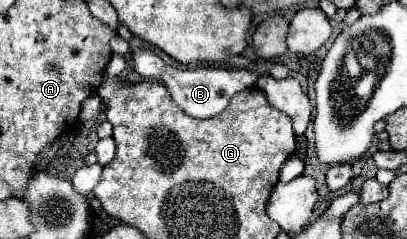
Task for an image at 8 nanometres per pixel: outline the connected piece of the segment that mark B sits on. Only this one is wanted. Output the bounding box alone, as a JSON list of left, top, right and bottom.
[111,35,259,119]

